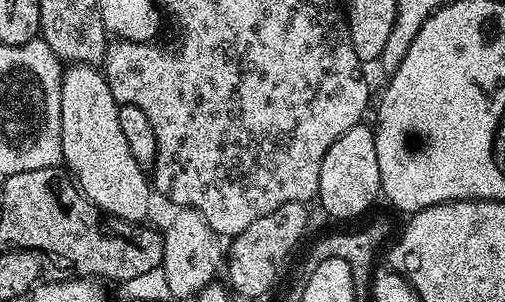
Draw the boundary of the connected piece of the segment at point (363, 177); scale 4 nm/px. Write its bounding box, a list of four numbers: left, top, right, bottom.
[317,123,382,221]

